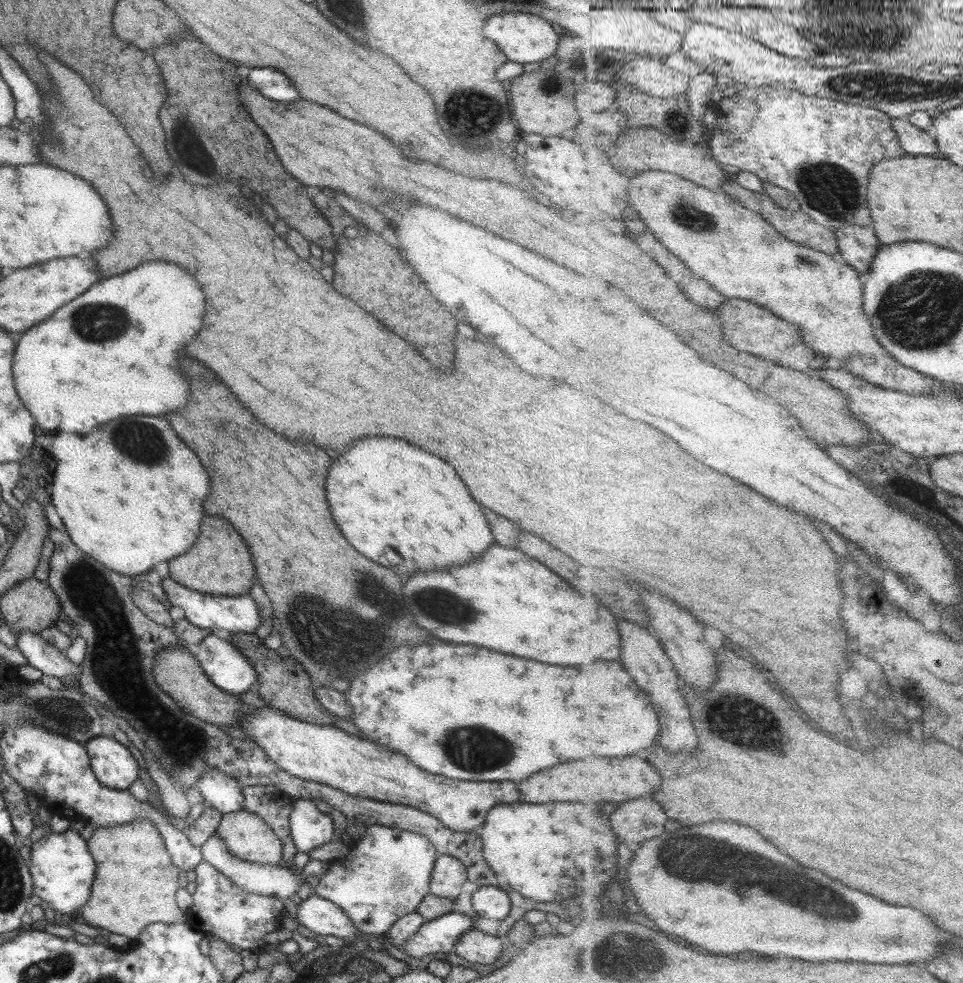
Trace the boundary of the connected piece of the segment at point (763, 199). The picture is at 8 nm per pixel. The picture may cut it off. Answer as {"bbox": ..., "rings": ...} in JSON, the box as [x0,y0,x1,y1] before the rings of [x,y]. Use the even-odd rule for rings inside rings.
{"bbox":[722,177,840,256],"rings":[[[732,177],[725,181],[722,191],[737,199],[743,206],[762,214],[763,218],[766,219],[767,222],[770,222],[781,234],[783,234],[783,236],[785,236],[785,238],[789,238],[793,242],[805,246],[814,247],[817,250],[831,254],[831,256],[838,256],[840,248],[838,245],[838,238],[836,237],[836,231],[819,224],[819,222],[811,218],[811,215],[807,214],[805,211],[787,210],[779,206],[774,199],[769,197],[766,193],[748,190],[735,182]]]}

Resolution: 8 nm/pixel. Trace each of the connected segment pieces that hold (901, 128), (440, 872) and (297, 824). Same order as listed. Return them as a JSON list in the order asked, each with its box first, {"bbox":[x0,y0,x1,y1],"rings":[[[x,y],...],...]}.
[{"bbox":[893,117,940,156],"rings":[[[906,117],[893,118],[895,131],[899,132],[903,148],[907,154],[916,156],[933,156],[940,152],[936,138],[930,132],[922,130]]]},{"bbox":[428,854,467,900],"rings":[[[437,854],[428,892],[437,897],[455,900],[467,880],[466,868],[459,860],[449,855]]]},{"bbox":[288,799,333,854],"rings":[[[292,799],[288,827],[296,850],[306,854],[329,841],[333,834],[330,815],[319,811],[316,803],[310,800]]]}]

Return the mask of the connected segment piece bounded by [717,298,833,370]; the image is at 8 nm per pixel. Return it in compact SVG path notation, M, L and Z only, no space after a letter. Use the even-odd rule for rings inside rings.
M731 298L719 308L717 316L719 316L721 326L723 326L723 336L727 338L727 342L731 342L739 350L751 352L755 356L763 356L767 360L779 362L781 366L795 368L795 370L807 370L807 368L821 370L825 366L833 365L829 358L821 356L819 352L815 352L813 348L809 348L806 342L803 342L804 336L799 325L784 321L771 310L761 308L760 304Z

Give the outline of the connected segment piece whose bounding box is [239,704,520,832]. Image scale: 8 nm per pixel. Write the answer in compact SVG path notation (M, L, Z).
M273 704L244 713L239 730L243 730L247 740L259 746L272 763L291 776L318 782L351 796L410 806L430 814L455 832L478 830L491 807L511 804L520 798L513 782L475 782L440 777L421 770L404 754L371 744L337 726L301 722L283 714Z

